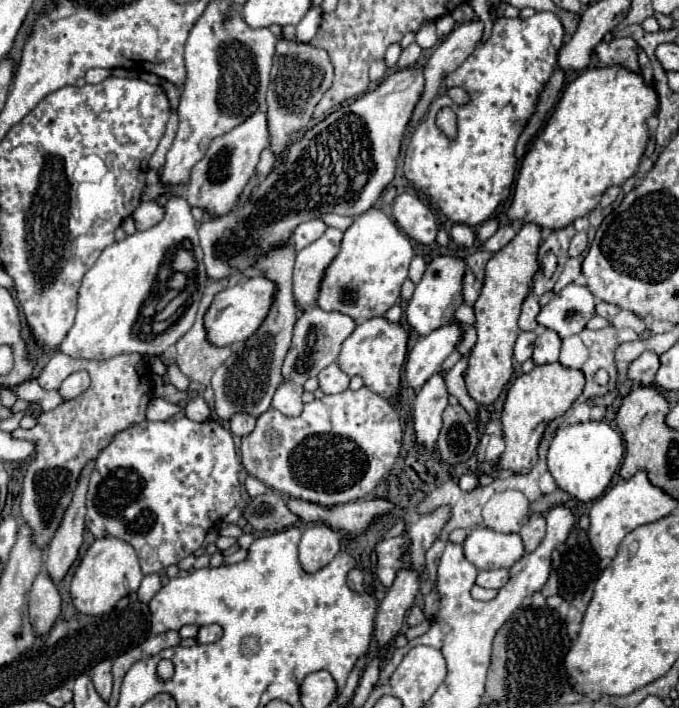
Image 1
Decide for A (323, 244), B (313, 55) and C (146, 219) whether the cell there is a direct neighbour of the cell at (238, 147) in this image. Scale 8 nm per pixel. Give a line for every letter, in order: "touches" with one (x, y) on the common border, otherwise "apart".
A: apart
B: touches (267, 125)
C: touches (150, 200)

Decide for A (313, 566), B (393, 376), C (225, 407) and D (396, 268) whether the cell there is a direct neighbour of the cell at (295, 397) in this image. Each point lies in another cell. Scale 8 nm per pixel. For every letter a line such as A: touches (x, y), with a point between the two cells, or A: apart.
A: apart
B: touches (343, 342)
C: touches (284, 359)
D: touches (338, 312)

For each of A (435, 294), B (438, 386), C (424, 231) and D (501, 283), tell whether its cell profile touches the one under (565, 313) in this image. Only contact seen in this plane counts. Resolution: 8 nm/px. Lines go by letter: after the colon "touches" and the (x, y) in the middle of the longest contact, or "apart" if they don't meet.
A: apart
B: apart
C: apart
D: apart

